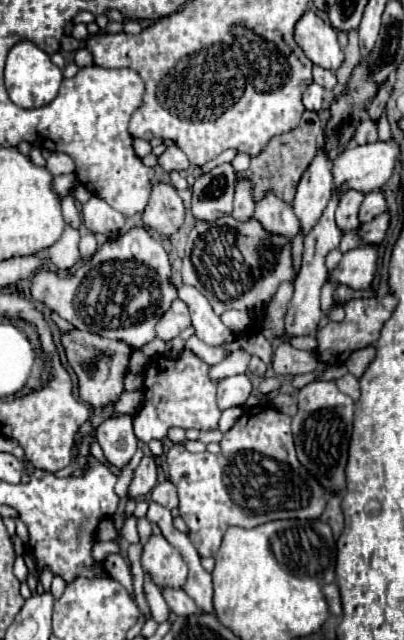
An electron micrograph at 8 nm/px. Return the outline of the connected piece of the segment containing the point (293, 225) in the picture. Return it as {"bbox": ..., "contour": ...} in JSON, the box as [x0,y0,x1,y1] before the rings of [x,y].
{"bbox":[255,193,299,241],"contour":[[[273,193],[257,201],[255,219],[265,227],[269,235],[285,235],[285,239],[291,241],[299,233],[299,219],[295,217],[293,207],[277,199]]]}

